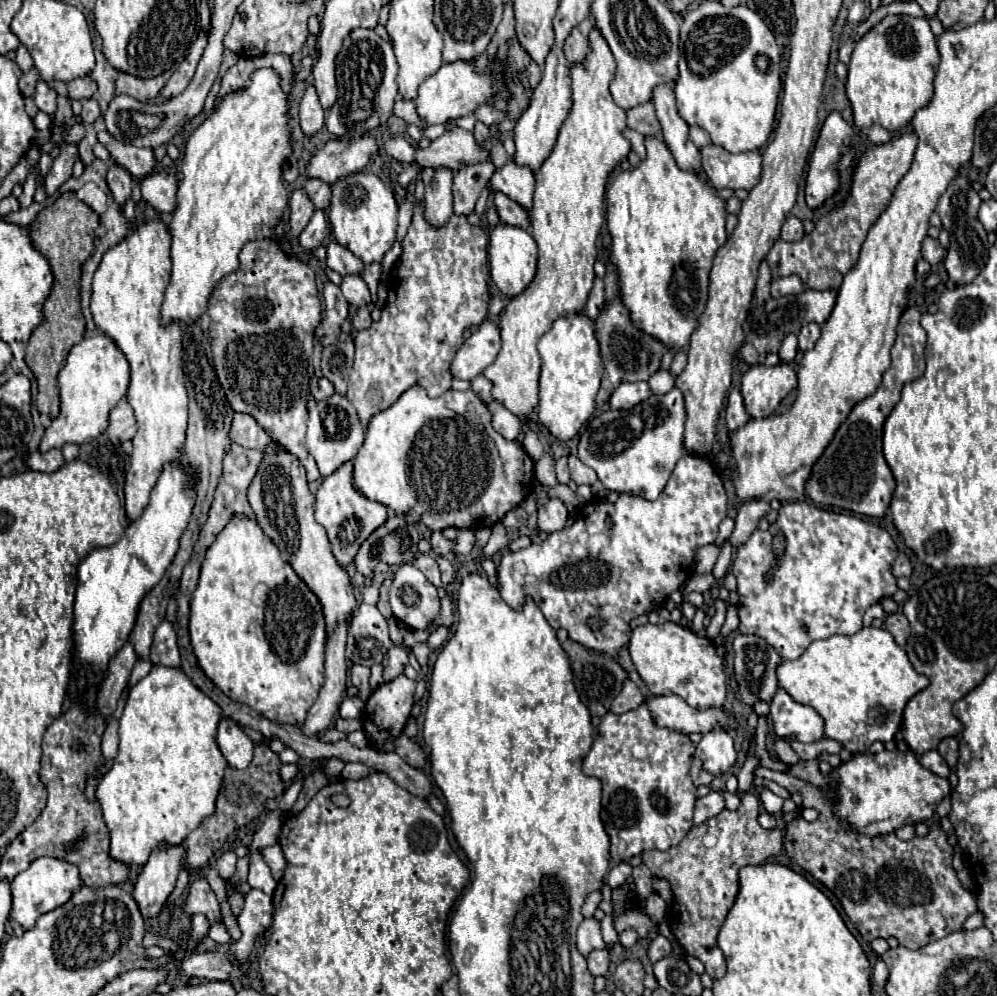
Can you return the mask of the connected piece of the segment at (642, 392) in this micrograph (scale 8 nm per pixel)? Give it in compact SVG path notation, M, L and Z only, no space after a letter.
M622 382L614 390L614 394L612 394L608 404L610 404L612 410L630 410L630 408L638 406L640 402L648 400L650 394L652 394L652 390L650 390L648 382L632 382L632 384Z

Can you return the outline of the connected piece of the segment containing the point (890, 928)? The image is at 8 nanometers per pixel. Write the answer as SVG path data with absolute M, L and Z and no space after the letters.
M820 814L814 822L806 822L802 818L792 820L786 826L784 848L794 866L804 868L828 890L832 890L832 894L840 900L846 916L866 942L872 942L874 938L896 938L900 946L914 950L928 942L940 940L950 932L962 930L964 920L976 912L972 892L964 890L956 878L956 872L952 868L952 846L948 844L948 836L938 822L930 824L926 836L914 836L906 842L896 834L874 838L858 836L850 832L848 826L842 824L834 814Z

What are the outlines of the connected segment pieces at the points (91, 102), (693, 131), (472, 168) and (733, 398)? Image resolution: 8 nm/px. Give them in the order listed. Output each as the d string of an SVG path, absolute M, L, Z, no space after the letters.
M88 98L88 100L82 102L82 114L80 114L80 118L82 118L84 124L92 124L101 115L100 106L98 106L98 102L94 98Z
M690 128L690 138L692 138L692 142L694 142L694 146L698 148L698 150L702 150L704 146L708 146L708 144L712 144L712 140L710 140L710 136L708 136L708 132L702 132L702 128Z
M484 160L484 162L468 164L454 174L452 194L454 194L454 214L456 216L472 214L474 204L480 198L480 192L486 188L494 170L496 166L492 164L492 160Z
M732 388L730 396L728 396L728 404L726 404L726 424L728 424L728 430L734 432L736 428L744 426L748 420L750 418L746 416L740 388Z

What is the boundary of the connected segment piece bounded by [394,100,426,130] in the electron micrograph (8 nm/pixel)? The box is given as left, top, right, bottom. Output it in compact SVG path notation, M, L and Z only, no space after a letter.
M398 100L398 102L394 104L394 114L396 114L398 118L402 118L404 122L418 126L420 130L426 128L426 122L424 122L424 120L418 116L418 112L416 112L416 102L414 102L414 100Z

